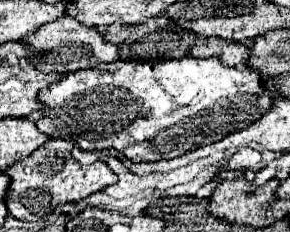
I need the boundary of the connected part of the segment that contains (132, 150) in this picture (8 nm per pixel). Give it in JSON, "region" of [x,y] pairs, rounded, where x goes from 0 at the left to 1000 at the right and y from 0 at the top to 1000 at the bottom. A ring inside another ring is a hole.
{"region":[[[631,246],[631,254],[590,254],[590,263],[390,263],[390,272],[362,272],[362,280],[328,280],[307,297],[272,297],[259,315],[231,315],[217,323],[197,358],[162,366],[155,384],[134,392],[128,427],[141,435],[148,470],[121,513],[121,539],[141,573],[155,573],[169,599],[252,599],[279,651],[328,651],[328,642],[403,642],[410,659],[424,659],[438,685],[452,685],[459,703],[486,703],[486,694],[555,694],[555,685],[597,685],[617,668],[638,668],[645,651],[666,651],[693,625],[721,625],[741,608],[762,608],[769,591],[797,582],[817,565],[817,547],[852,547],[859,530],[879,530],[914,478],[934,470],[934,418],[914,409],[914,384],[900,375],[900,341],[886,306],[866,297],[803,297],[803,289],[776,289],[762,280],[762,263],[748,246],[721,246],[721,254],[659,254],[659,246]]]}

